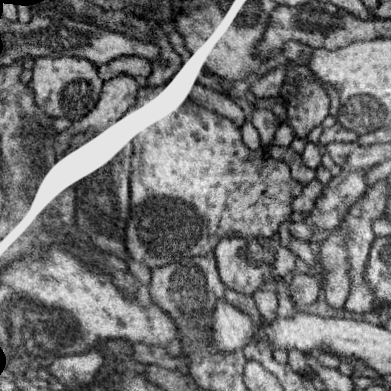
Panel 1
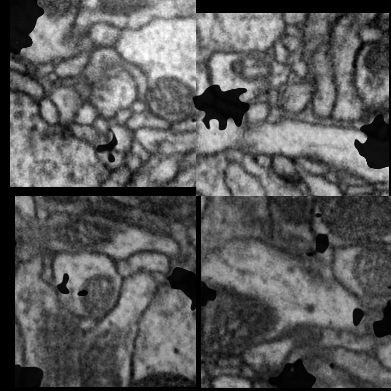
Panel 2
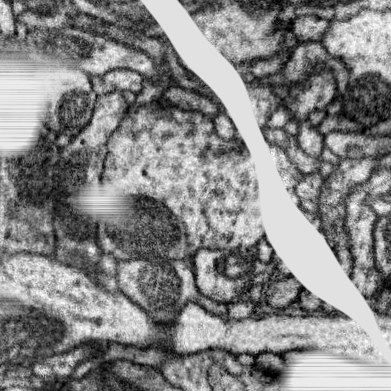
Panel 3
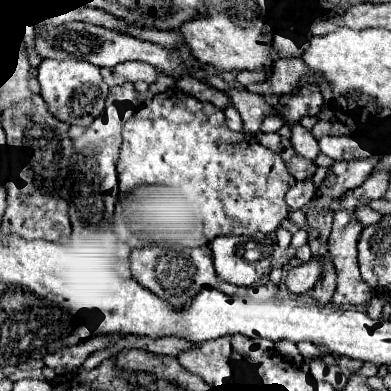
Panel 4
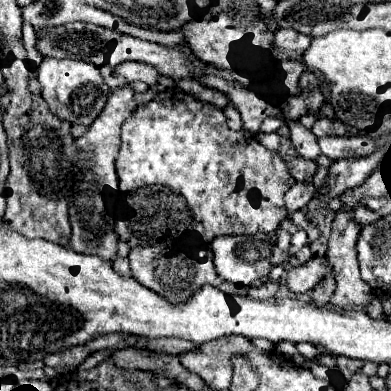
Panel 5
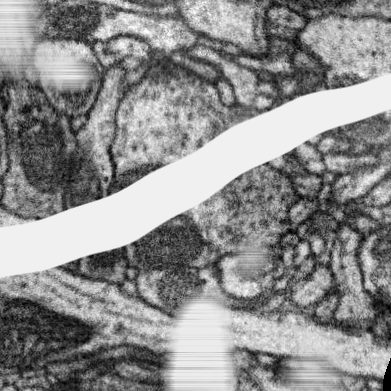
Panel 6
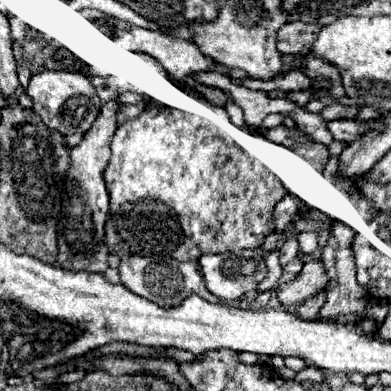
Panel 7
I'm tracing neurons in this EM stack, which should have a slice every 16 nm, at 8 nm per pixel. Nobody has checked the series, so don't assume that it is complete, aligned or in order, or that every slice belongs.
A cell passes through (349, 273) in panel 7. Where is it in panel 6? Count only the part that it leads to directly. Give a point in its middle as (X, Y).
(355, 302)

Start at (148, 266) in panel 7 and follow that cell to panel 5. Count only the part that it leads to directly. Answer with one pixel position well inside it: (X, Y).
(174, 273)

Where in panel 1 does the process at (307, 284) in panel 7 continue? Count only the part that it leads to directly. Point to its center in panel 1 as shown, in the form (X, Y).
(303, 290)

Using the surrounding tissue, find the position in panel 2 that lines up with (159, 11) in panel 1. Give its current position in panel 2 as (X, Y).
(176, 205)

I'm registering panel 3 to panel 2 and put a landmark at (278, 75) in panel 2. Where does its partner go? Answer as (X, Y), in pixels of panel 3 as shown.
(261, 273)

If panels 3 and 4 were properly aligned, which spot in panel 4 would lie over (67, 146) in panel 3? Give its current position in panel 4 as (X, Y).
(79, 137)

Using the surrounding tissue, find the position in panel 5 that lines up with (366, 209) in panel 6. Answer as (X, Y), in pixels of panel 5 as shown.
(363, 199)

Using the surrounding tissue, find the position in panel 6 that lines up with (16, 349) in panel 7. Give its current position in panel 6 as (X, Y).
(30, 343)

